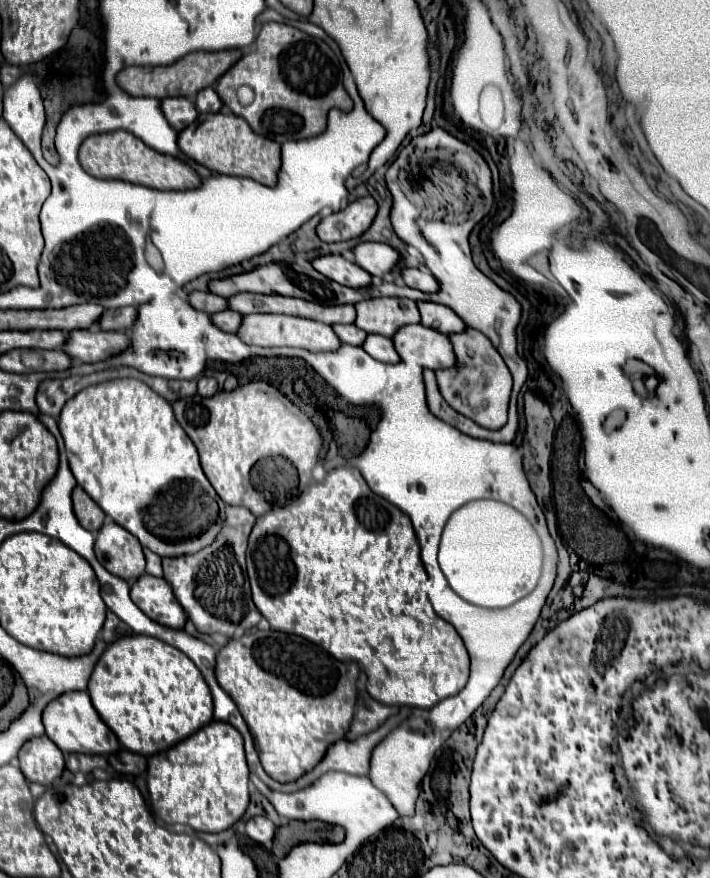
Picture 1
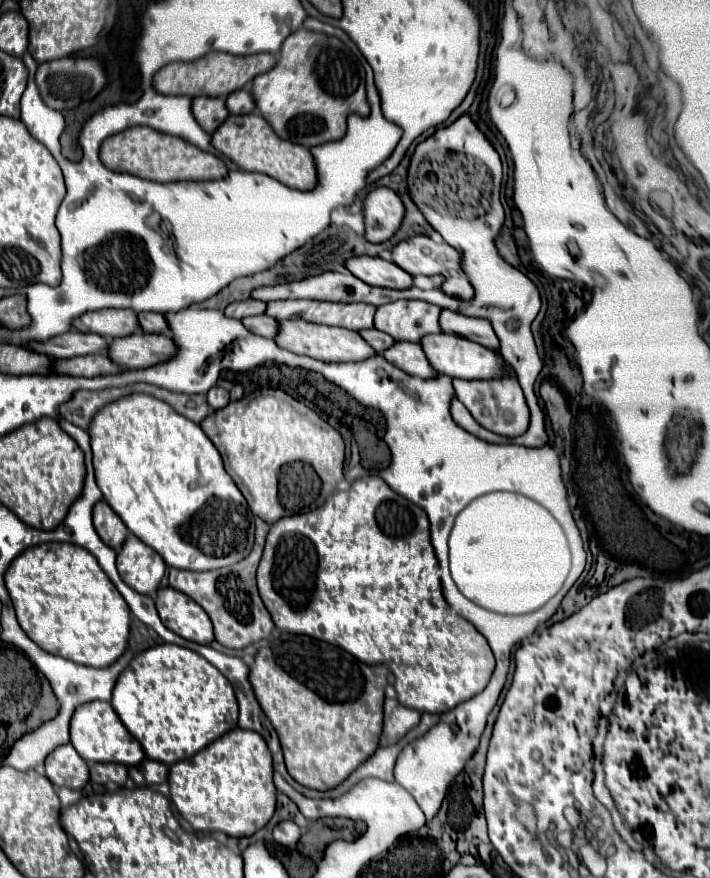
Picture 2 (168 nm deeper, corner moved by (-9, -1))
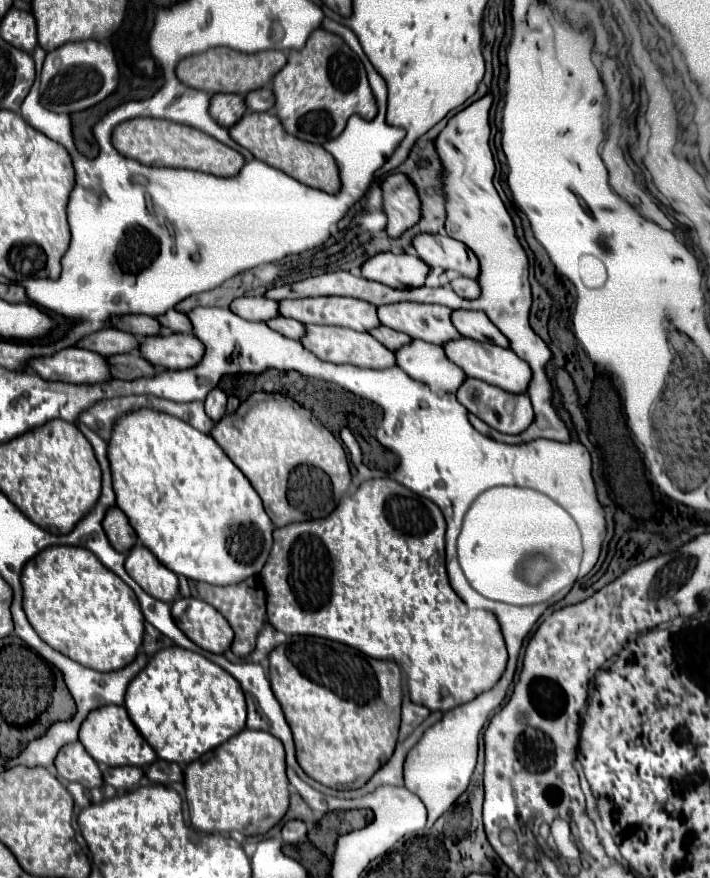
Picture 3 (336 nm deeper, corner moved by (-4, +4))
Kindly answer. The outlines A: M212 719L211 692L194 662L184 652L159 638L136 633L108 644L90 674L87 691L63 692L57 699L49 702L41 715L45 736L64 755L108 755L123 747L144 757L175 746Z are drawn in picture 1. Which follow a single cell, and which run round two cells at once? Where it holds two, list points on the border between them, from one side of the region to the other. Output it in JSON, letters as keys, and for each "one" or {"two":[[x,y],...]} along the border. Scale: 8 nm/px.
{"A":{"two":[[87,691],[95,711],[115,735],[121,746]]}}

